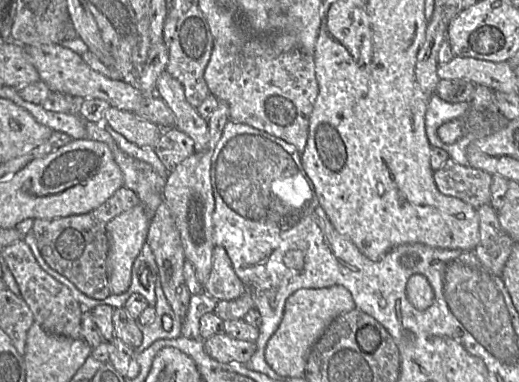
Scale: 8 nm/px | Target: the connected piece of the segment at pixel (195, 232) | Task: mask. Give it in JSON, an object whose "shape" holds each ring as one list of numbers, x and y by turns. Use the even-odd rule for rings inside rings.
{"shape":[[219,101,217,109,208,119,209,140,207,148,202,152,194,152,178,164,167,175,163,188,163,201,167,204,179,231,186,260,193,265,196,278,201,284,206,283,209,278,215,248,212,220,215,200,211,185,211,158,215,146,223,134,224,127,229,121,229,105,226,101]]}

